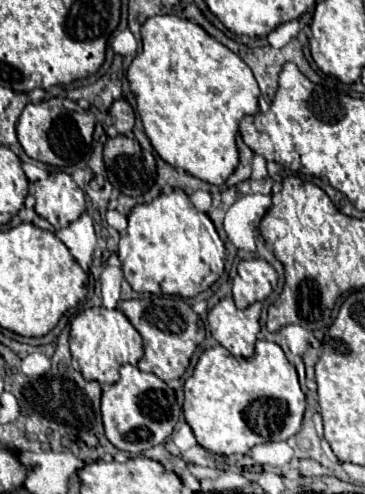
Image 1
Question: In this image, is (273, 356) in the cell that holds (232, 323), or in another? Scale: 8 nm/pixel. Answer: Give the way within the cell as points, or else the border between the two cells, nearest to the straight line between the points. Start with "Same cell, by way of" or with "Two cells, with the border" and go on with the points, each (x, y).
Two cells, with the border (214, 343), (222, 345), (234, 356), (249, 358), (254, 354), (254, 346), (258, 339)

